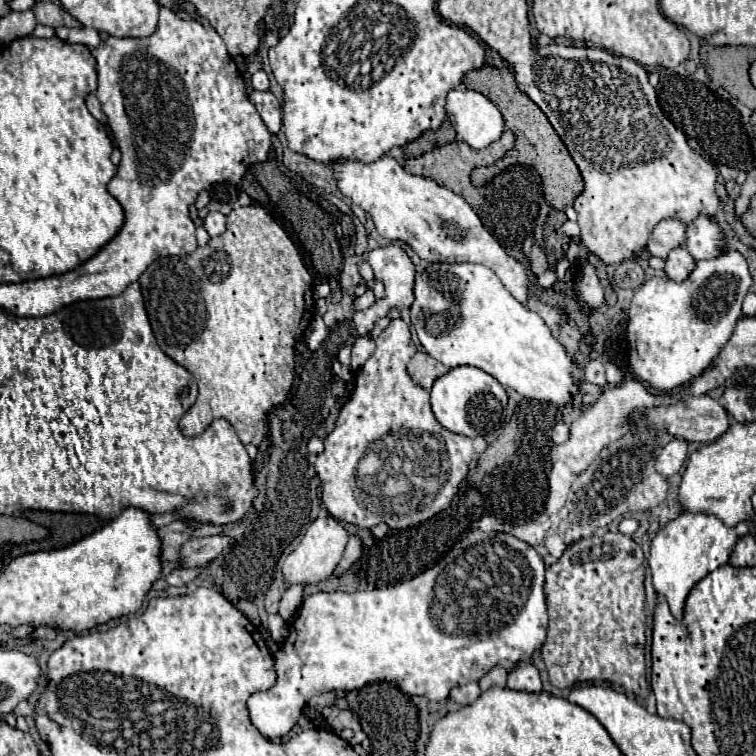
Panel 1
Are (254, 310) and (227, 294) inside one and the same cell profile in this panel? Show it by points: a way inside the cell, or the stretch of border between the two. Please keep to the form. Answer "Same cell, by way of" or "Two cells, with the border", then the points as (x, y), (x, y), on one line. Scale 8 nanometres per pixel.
Same cell, by way of (234, 284), (227, 289)

